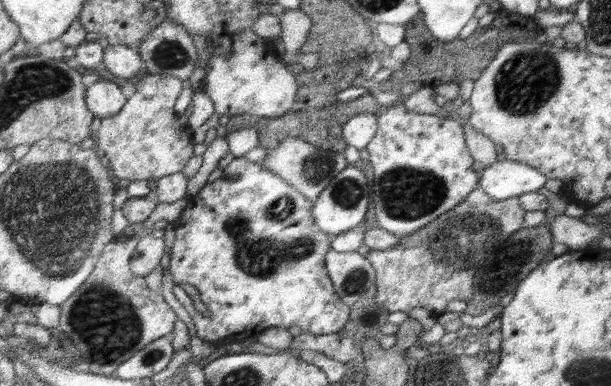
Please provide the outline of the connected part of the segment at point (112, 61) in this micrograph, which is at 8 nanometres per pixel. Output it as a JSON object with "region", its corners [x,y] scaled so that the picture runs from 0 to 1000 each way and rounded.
{"region":[[[195,111],[170,124],[167,161],[182,189],[201,205],[224,197],[227,184],[232,184],[231,166],[236,163],[224,122]]]}

